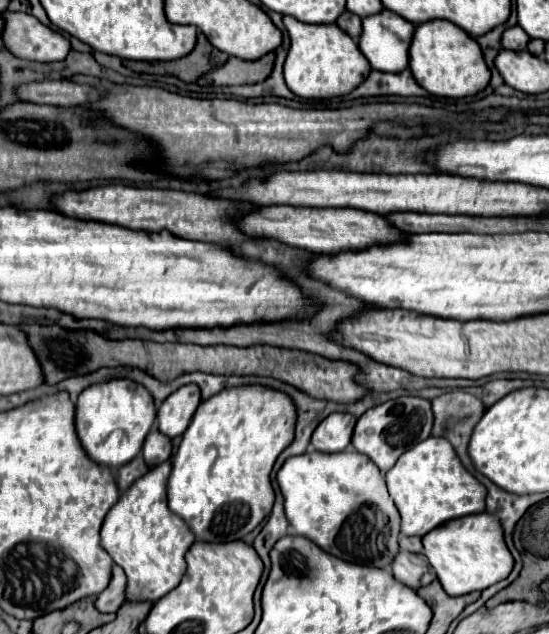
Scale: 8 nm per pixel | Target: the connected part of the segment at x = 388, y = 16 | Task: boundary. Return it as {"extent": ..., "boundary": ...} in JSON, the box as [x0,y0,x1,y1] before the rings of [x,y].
{"extent":[359,9,415,73],"boundary":[[[383,9],[377,15],[363,19],[363,33],[359,49],[367,57],[373,69],[385,69],[397,73],[409,65],[409,45],[415,25],[399,17],[397,13]]]}

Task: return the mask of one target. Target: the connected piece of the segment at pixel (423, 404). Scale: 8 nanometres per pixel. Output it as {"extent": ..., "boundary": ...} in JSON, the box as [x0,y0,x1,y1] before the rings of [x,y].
{"extent":[351,397,433,473],"boundary":[[[397,397],[367,409],[357,421],[351,443],[355,451],[373,459],[373,463],[381,469],[381,473],[387,473],[407,449],[411,449],[413,445],[431,435],[431,427],[433,427],[433,411],[429,399]]]}

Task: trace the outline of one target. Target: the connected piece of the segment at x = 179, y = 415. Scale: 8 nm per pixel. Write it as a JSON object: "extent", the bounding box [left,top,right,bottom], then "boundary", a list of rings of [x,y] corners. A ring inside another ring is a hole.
{"extent":[157,383,201,437],"boundary":[[[195,383],[183,385],[175,393],[171,393],[157,411],[159,431],[165,433],[167,437],[181,435],[189,427],[189,421],[199,403],[201,403],[201,389]]]}

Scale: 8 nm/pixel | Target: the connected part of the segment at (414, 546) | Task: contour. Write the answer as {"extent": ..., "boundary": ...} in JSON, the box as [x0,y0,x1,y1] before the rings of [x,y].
{"extent":[399,537,423,553],"boundary":[[[401,537],[401,539],[399,539],[399,547],[401,547],[403,551],[411,551],[411,553],[423,553],[421,537]]]}

